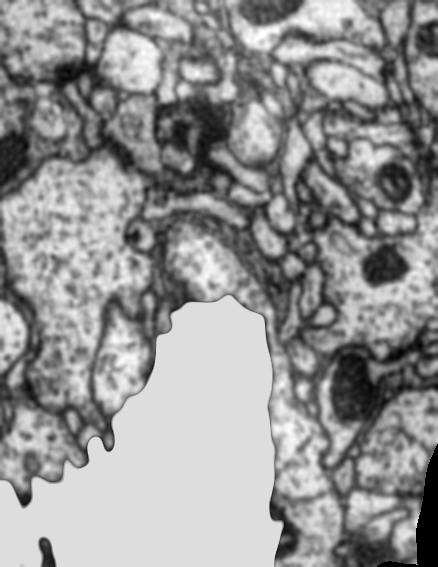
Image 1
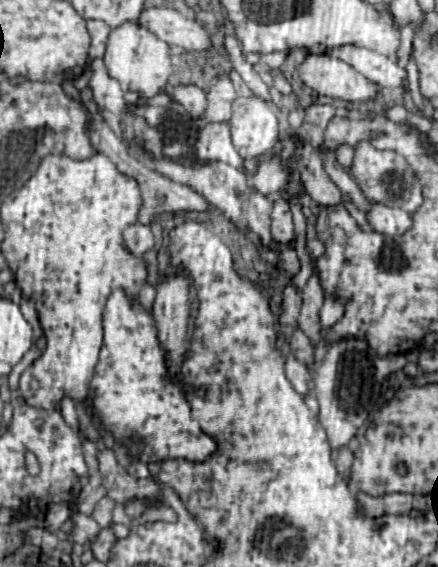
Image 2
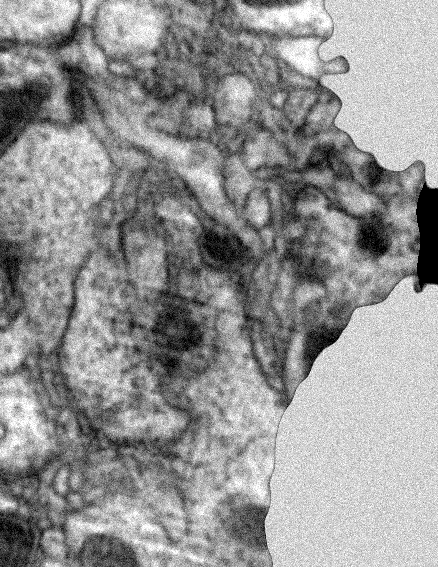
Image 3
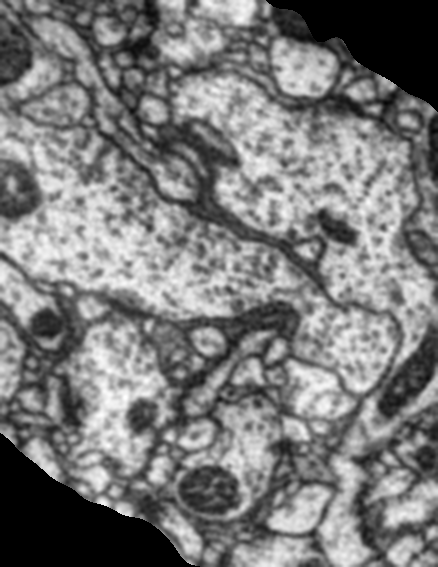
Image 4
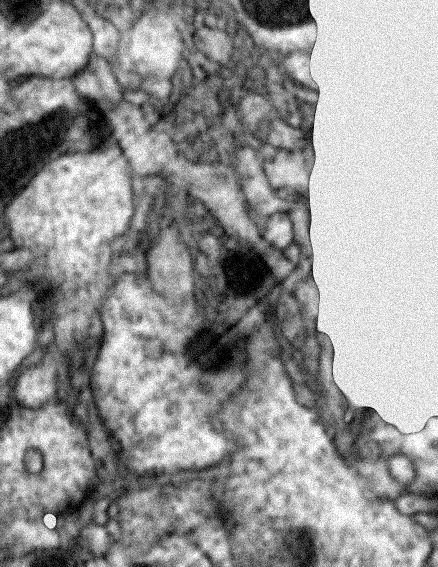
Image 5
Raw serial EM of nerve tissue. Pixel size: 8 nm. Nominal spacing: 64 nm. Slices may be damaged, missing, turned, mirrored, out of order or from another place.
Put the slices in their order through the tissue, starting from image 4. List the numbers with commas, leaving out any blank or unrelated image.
4, 1, 2, 3, 5

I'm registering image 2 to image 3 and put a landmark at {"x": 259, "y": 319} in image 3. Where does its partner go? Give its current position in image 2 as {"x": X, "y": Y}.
{"x": 289, "y": 339}

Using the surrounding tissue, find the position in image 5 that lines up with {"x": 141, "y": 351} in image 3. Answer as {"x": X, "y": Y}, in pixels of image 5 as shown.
{"x": 173, "y": 378}

